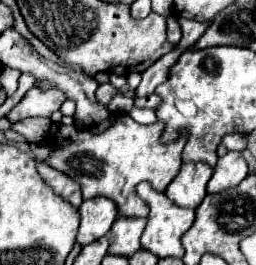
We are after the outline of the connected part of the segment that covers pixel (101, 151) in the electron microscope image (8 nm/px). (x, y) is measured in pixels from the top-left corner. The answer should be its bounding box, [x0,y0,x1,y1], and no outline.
[46,113,186,217]

